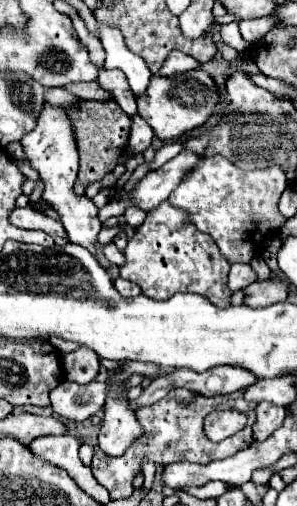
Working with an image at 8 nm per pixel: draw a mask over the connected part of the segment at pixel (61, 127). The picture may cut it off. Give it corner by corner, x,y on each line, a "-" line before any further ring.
45,104
39,118
37,118
35,128
21,138
21,146
23,146
23,152
25,152
31,168
37,170
41,180
45,182
43,200
47,200
55,208
55,212
61,216
61,222
63,222
67,236
69,236
69,242
81,244
87,250
91,250
93,254
97,254
95,244
97,244
97,234
103,224
97,216
99,208
93,204
93,200
77,198
73,192
73,184
75,184
77,170
79,170
79,154
77,154
73,124
67,116
67,110
63,106

